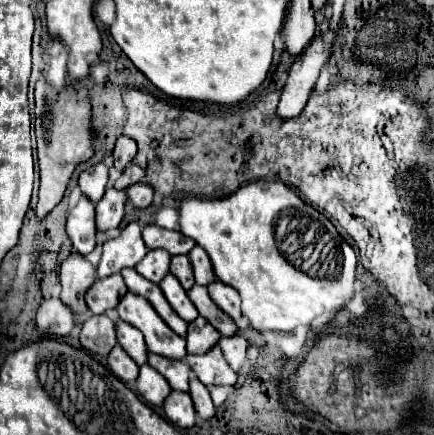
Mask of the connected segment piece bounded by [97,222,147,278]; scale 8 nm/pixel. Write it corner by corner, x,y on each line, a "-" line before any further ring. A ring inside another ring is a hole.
137,222
127,224
117,238
103,244
103,256
97,266
99,278
121,272
127,266
135,266
147,254
147,246
141,238
141,226

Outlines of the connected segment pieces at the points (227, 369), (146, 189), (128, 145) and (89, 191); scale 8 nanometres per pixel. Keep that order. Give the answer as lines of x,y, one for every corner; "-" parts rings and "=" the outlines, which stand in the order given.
219,346
211,348
211,352
205,352
201,356
185,356
185,362
191,366
191,370
195,372
195,376
205,384
225,384
225,386
233,386
237,382
237,374
235,370
227,364
227,360
223,358
223,352
=
137,182
131,188
127,188
125,192
127,192
127,202
133,208
147,208
153,200
153,188
145,182
=
119,136
117,144
115,144
115,150
113,150
113,158
115,158
115,168
117,170
123,170
129,162
133,162
137,154
137,144
135,140
127,138
127,136
=
99,162
99,164
91,166
89,170
81,172
79,186
81,186
81,192
89,200
93,200
93,202
101,200
105,194
105,186
107,186
107,166

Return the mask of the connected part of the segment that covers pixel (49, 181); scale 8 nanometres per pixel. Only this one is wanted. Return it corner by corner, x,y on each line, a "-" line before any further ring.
43,78
35,84
35,138
37,138
39,170
41,170
39,202
35,208
37,220
43,220
61,202
75,166
93,156
89,120
91,120
89,98
79,100
77,92
71,86
57,92

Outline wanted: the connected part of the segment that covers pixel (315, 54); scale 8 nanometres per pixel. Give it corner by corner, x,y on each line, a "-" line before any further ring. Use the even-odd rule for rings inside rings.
325,30
315,36
315,40
305,48
305,52
299,54
291,64
287,82
281,90
281,98
277,104
277,118
295,118
307,104
309,94
319,78
319,72
327,64
331,54
331,48
323,50
323,34

